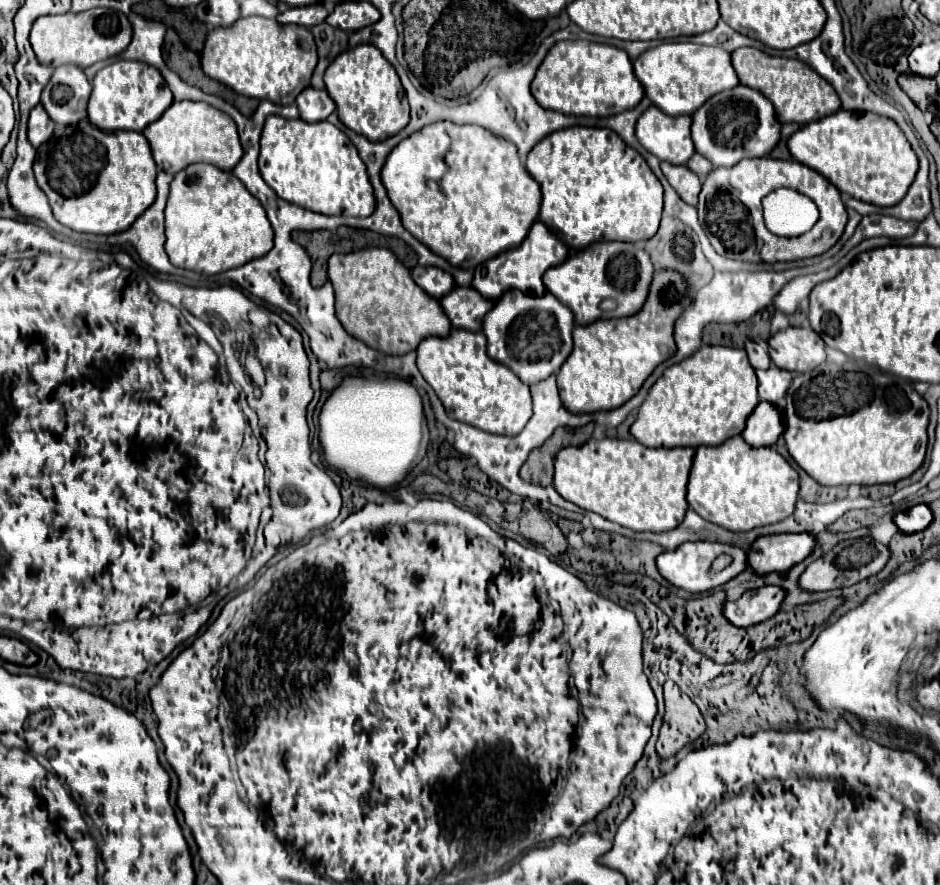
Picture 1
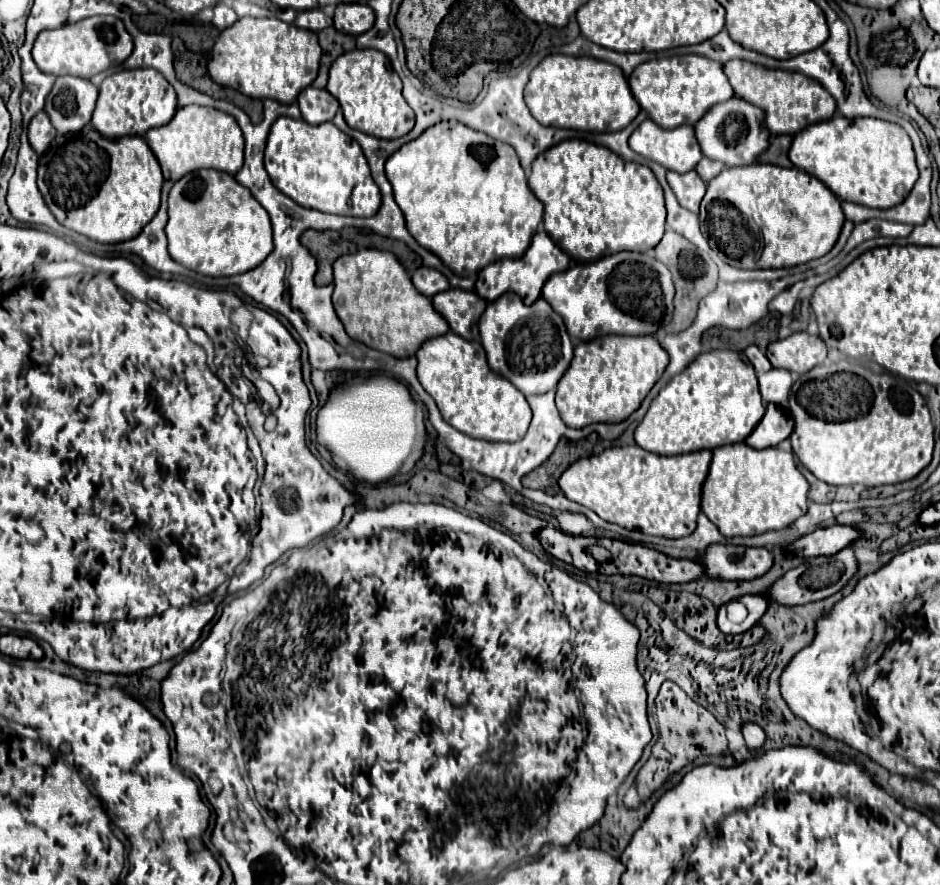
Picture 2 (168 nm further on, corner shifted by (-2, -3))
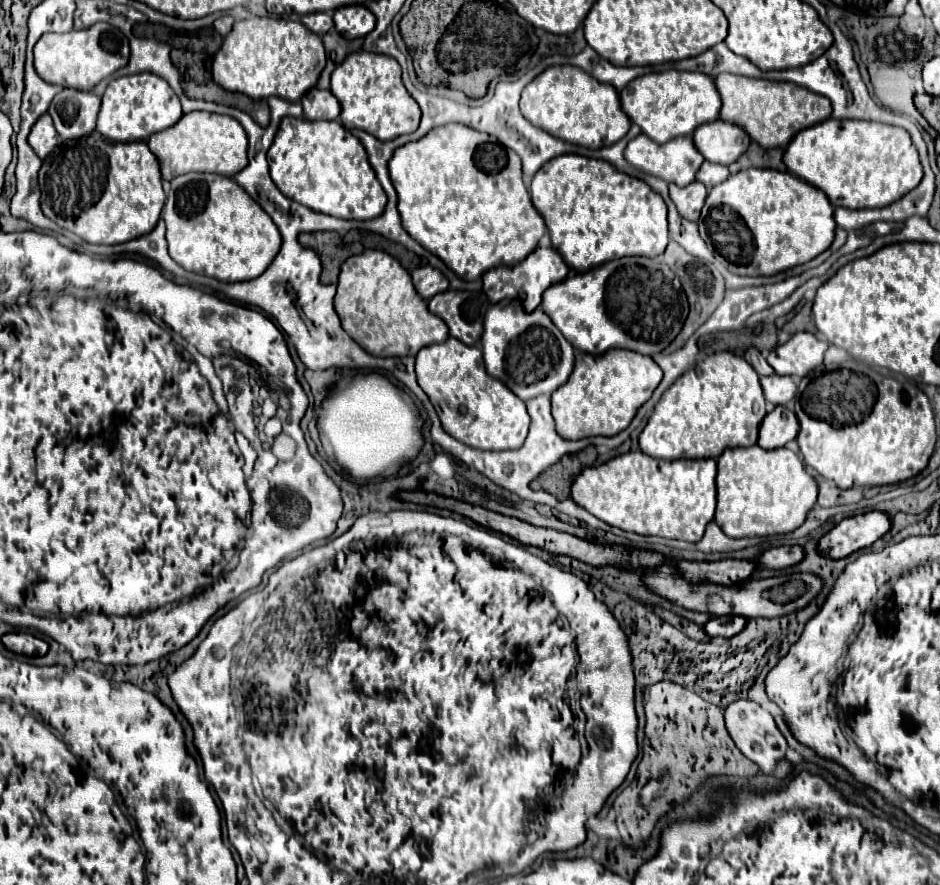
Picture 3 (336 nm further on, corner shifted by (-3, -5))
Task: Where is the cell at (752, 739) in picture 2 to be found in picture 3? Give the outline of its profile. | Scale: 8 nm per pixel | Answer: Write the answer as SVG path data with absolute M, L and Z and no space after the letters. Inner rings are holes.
M736 699L732 705L726 707L726 727L728 727L728 733L732 735L736 747L750 761L754 761L762 769L762 773L778 777L778 779L786 779L790 775L790 771L778 771L778 761L786 755L788 745L786 745L786 739L780 735L772 715L762 705L758 705L756 701L750 701L750 699Z

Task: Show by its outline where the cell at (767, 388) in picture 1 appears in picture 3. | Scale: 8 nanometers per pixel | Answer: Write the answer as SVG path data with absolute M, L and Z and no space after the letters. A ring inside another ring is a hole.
M782 375L762 377L762 389L770 407L786 405L796 395L796 385L792 377L782 377Z

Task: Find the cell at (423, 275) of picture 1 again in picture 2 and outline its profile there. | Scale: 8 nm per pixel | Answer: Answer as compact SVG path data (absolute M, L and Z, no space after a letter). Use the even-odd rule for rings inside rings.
M419 267L413 273L413 285L417 287L417 291L421 291L425 297L435 297L441 291L449 289L449 281L443 273L439 273L437 269L429 269L429 267Z

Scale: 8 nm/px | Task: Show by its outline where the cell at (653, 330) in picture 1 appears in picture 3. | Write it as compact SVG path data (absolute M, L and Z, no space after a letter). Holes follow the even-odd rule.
M612 351L604 357L592 357L590 353L578 353L572 375L566 385L560 385L550 395L552 417L556 431L568 441L586 437L614 437L624 431L634 419L640 405L644 405L658 383L662 381L662 369L652 357L644 357L632 351Z

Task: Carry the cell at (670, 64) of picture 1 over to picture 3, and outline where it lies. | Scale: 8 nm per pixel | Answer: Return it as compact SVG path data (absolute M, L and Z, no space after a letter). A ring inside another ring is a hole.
M662 71L638 77L620 91L620 105L624 113L642 129L654 143L668 143L682 135L692 135L696 127L716 121L722 107L714 79L704 73L690 71Z

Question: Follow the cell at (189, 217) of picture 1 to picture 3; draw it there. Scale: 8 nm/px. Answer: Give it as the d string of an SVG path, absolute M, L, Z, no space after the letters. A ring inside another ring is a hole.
M186 173L170 183L162 211L170 257L186 271L224 283L260 277L280 251L282 237L270 215L234 179L212 173Z

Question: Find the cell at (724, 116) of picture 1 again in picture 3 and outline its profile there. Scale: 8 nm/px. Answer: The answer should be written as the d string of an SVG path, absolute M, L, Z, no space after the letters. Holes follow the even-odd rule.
M720 119L708 125L700 125L692 139L706 161L720 165L734 163L750 145L750 137L744 135L744 129Z

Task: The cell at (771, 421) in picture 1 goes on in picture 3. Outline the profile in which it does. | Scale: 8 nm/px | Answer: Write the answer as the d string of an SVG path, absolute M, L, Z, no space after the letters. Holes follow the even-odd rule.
M774 407L762 421L758 445L762 449L778 449L788 441L796 439L800 431L800 423L796 415L786 407Z

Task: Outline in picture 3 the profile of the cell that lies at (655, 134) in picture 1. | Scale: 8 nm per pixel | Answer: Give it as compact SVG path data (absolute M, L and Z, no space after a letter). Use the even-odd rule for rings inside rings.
M638 135L636 139L632 139L628 143L628 147L624 151L624 157L632 167L636 167L636 169L640 169L648 175L660 177L666 183L676 183L678 187L690 185L696 177L696 171L704 163L704 157L694 147L694 141L692 141L690 135L688 137L676 137L676 141L670 141L668 145L656 145L654 141L648 141L644 135Z

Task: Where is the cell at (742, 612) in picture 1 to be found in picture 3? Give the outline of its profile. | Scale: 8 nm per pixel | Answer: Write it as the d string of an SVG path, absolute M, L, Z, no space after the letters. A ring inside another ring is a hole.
M716 617L704 625L704 633L708 633L708 637L730 639L736 633L740 633L740 629L744 629L744 625L746 625L744 617L720 617L720 619Z

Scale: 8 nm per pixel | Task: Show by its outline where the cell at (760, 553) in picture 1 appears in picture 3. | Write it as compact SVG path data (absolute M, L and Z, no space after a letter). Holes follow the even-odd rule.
M870 511L864 515L854 515L842 519L830 533L820 539L820 553L830 559L842 559L870 547L882 535L886 535L892 527L890 515L882 511Z

